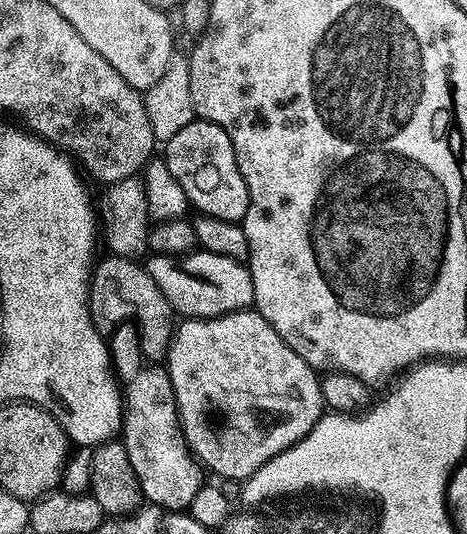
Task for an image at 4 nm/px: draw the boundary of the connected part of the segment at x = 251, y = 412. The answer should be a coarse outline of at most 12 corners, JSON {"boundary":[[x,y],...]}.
{"boundary":[[253,308],[181,322],[164,368],[190,452],[241,483],[324,412]]}

